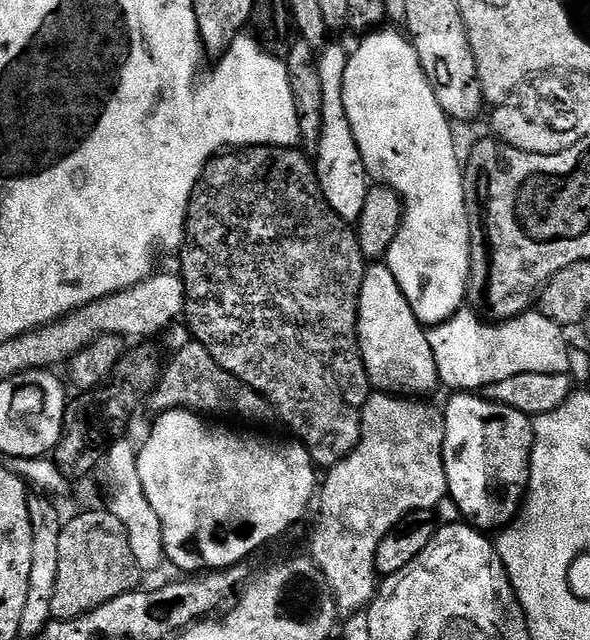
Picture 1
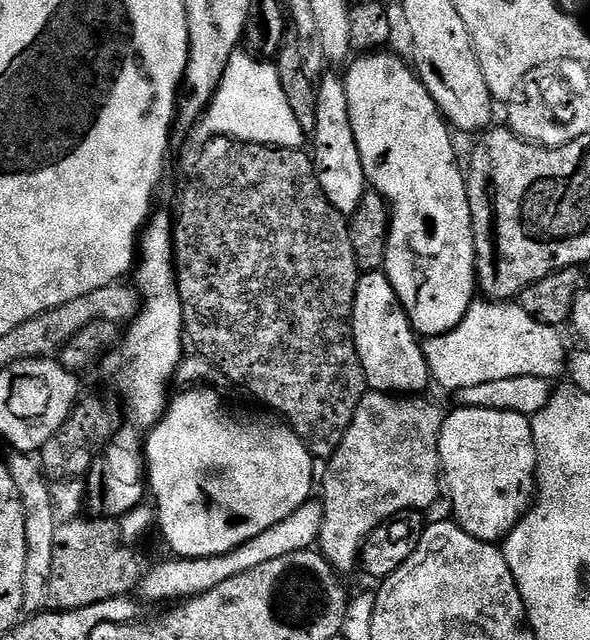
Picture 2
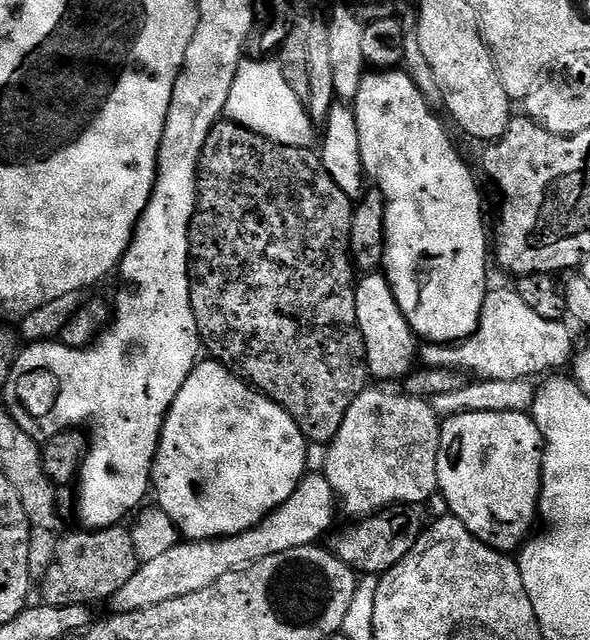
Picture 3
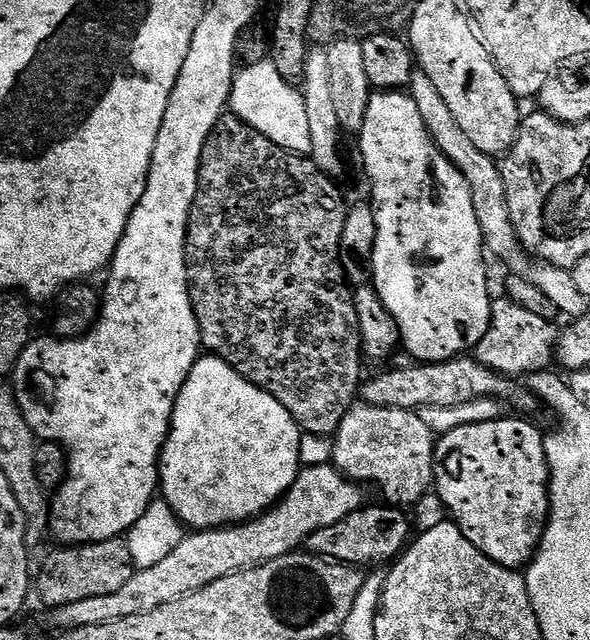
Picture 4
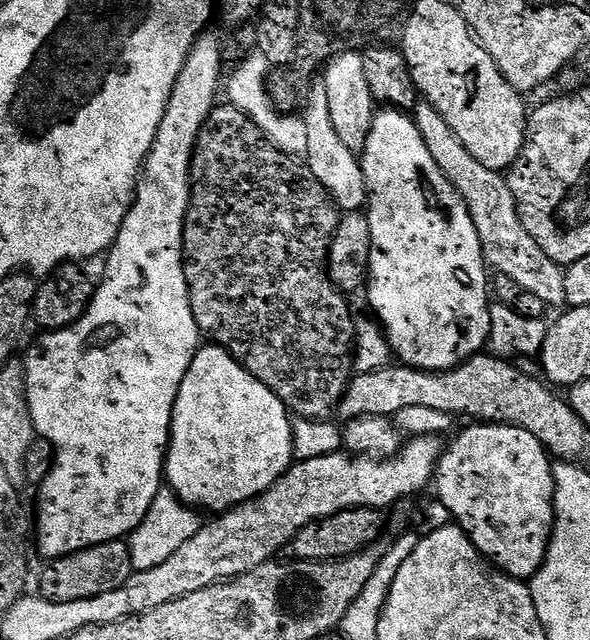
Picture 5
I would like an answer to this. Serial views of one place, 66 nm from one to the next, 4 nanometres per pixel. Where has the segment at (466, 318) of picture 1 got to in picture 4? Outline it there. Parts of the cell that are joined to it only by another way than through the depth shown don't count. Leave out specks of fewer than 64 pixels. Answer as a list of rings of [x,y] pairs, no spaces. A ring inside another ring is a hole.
[[[499,297],[492,303],[491,325],[482,342],[474,349],[475,359],[500,375],[526,376],[530,372],[545,371],[555,357],[558,330],[554,327],[551,321],[527,313],[508,297]]]

